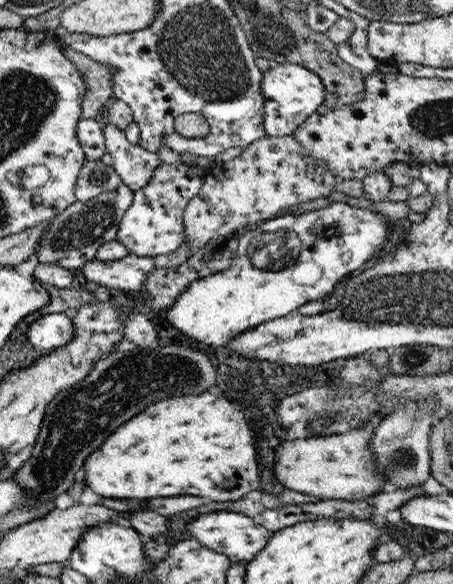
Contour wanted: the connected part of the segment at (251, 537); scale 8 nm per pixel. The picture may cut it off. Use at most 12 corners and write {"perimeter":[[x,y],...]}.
{"perimeter":[[238,512],[191,513],[186,534],[248,564],[273,531]]}

